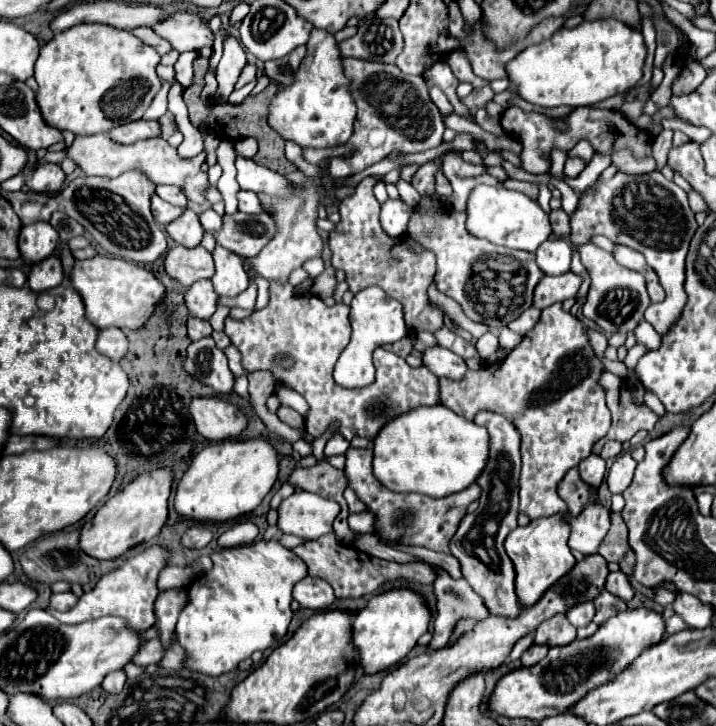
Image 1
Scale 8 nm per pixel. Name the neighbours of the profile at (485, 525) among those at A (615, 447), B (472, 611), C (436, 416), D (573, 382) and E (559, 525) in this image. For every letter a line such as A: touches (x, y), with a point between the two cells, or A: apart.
A: apart
B: touches (478, 594)
C: touches (488, 448)
D: touches (519, 446)
E: touches (512, 563)

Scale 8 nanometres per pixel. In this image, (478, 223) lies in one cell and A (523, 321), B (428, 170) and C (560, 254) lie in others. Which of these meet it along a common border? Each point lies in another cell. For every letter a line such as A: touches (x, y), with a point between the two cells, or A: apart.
A: apart
B: apart
C: touches (539, 245)

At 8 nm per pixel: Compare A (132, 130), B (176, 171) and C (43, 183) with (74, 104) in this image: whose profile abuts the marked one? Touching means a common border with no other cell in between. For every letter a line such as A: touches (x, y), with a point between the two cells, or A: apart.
A: touches (124, 123)
B: touches (91, 134)
C: apart

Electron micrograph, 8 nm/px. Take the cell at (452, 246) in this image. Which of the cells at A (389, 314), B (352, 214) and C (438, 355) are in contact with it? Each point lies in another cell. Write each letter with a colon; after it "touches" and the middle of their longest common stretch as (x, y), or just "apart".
A: apart
B: touches (435, 261)
C: apart

